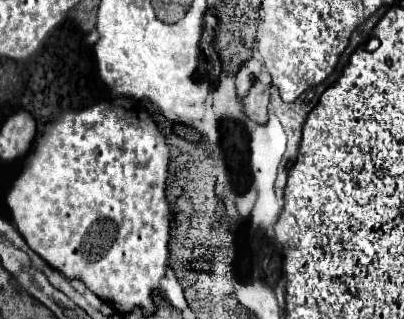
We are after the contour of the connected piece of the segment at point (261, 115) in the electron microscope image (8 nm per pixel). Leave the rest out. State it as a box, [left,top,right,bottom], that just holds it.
[243,80,269,124]

